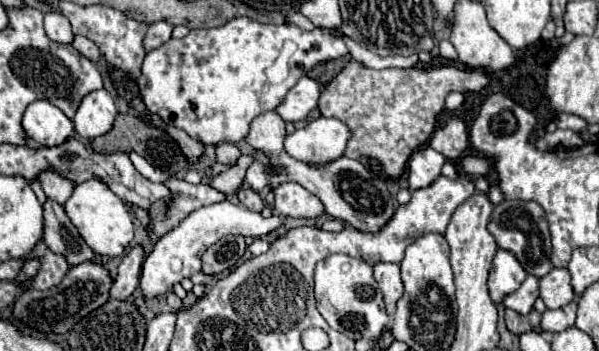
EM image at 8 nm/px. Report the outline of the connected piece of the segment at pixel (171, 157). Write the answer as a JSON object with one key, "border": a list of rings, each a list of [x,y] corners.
{"border":[[[118,114],[116,116],[116,122],[114,122],[114,128],[104,134],[104,136],[98,136],[92,140],[92,148],[94,152],[100,152],[100,154],[112,154],[112,152],[136,152],[140,154],[142,158],[146,158],[152,166],[160,168],[162,172],[168,172],[168,174],[178,174],[178,172],[186,172],[190,168],[188,160],[184,158],[184,154],[180,152],[178,144],[160,128],[154,128],[150,124],[146,124],[144,120],[140,120],[136,114]]]}

